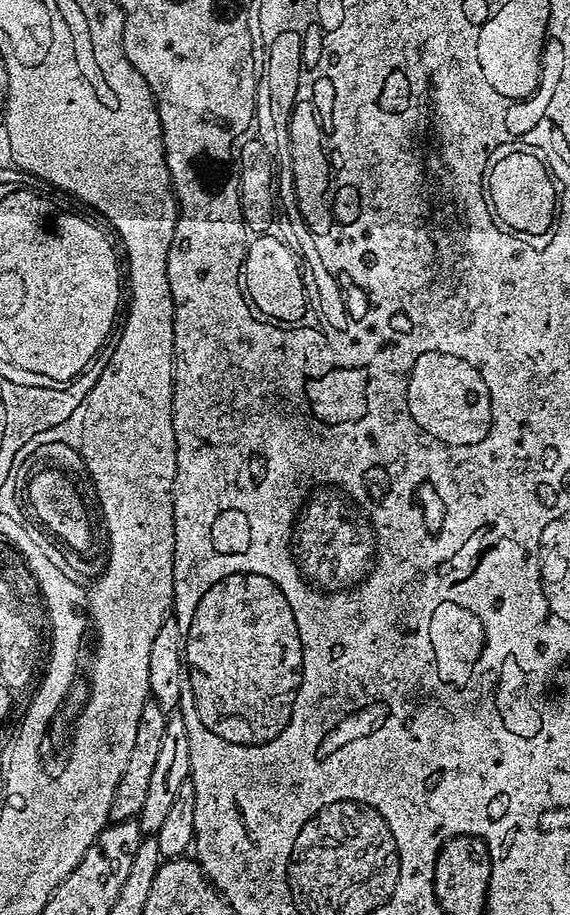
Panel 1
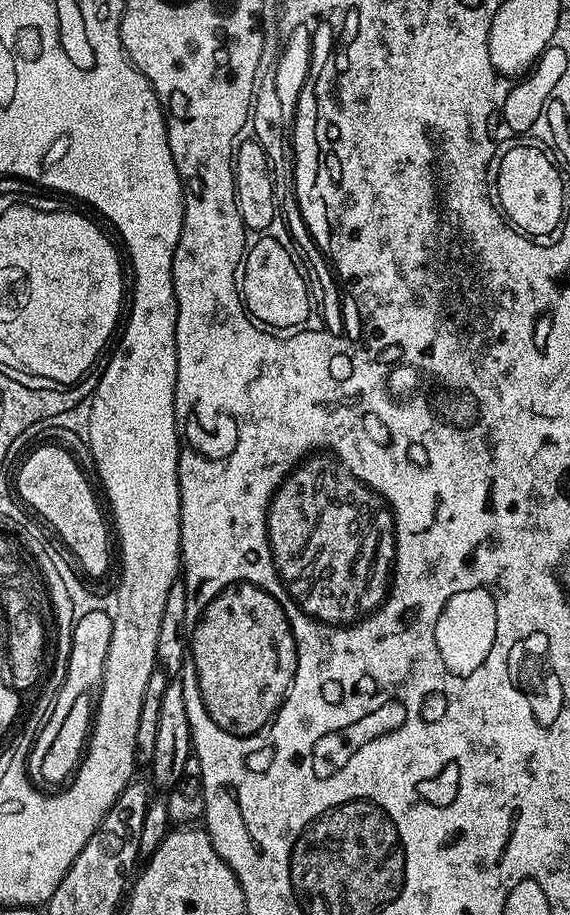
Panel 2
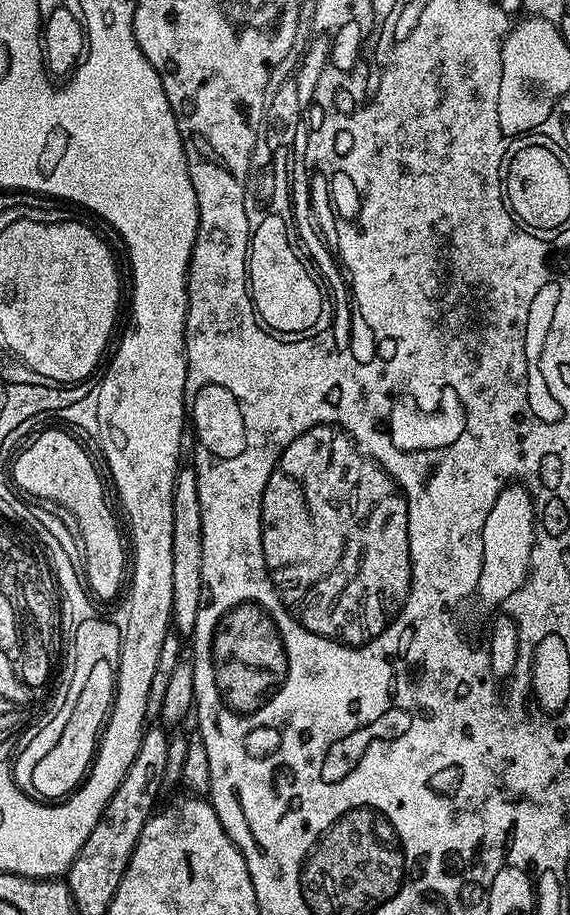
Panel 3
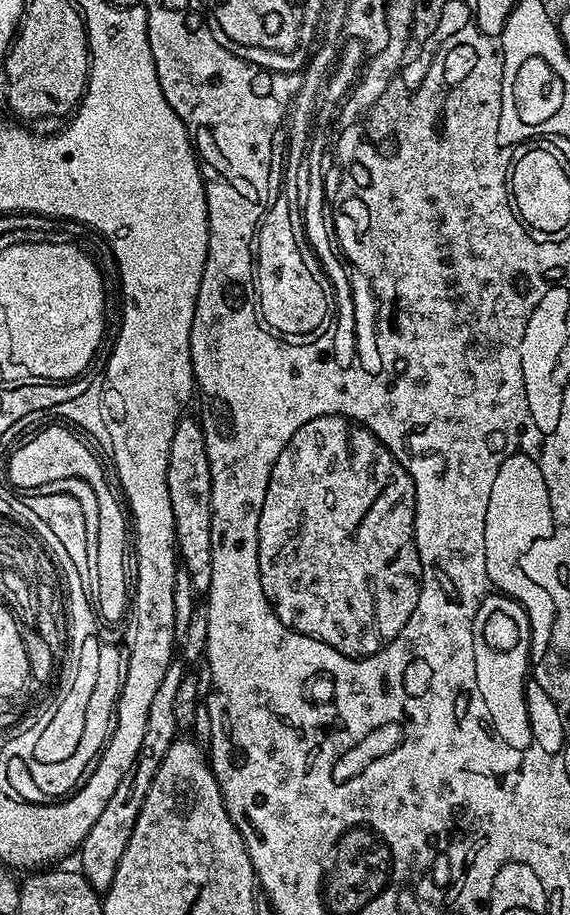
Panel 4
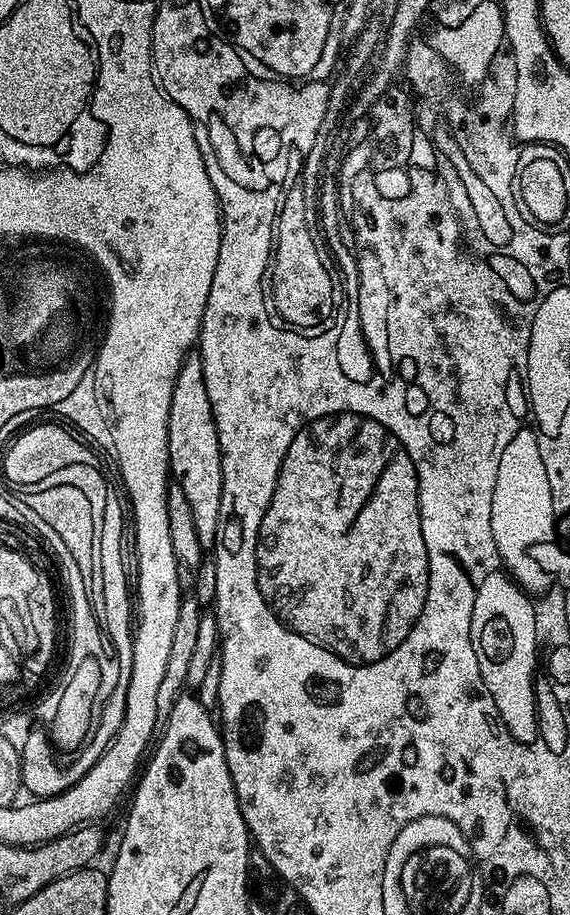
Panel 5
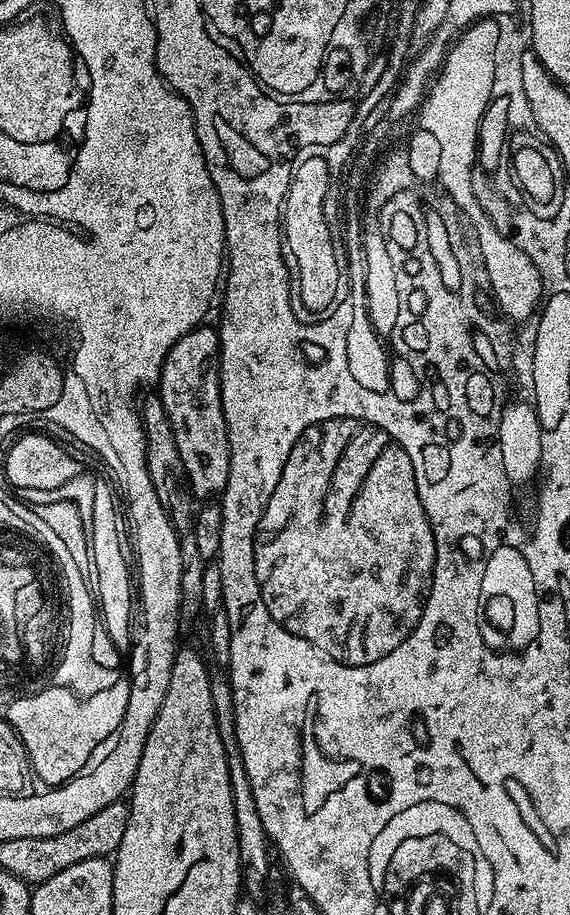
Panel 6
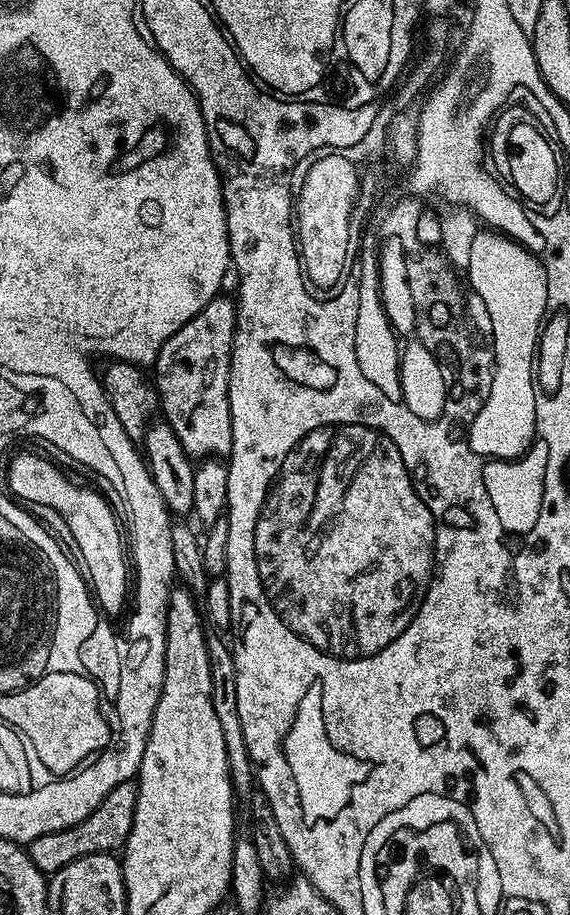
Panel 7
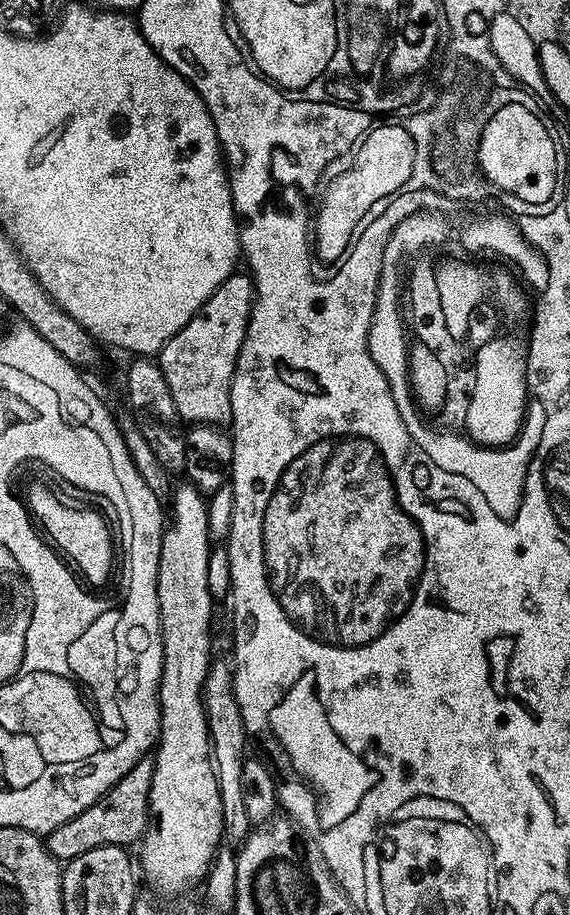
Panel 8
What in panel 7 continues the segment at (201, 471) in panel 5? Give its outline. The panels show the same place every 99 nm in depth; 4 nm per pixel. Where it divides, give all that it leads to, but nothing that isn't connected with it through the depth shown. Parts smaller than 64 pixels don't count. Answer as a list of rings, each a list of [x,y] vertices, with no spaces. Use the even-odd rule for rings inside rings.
[[[218,294],[182,330],[164,341],[162,350],[154,358],[154,383],[158,393],[158,404],[162,409],[163,419],[178,434],[178,442],[191,458],[224,458],[232,450],[232,419],[230,418],[230,398],[228,397],[228,379],[232,361],[232,343],[236,333],[235,299]]]

